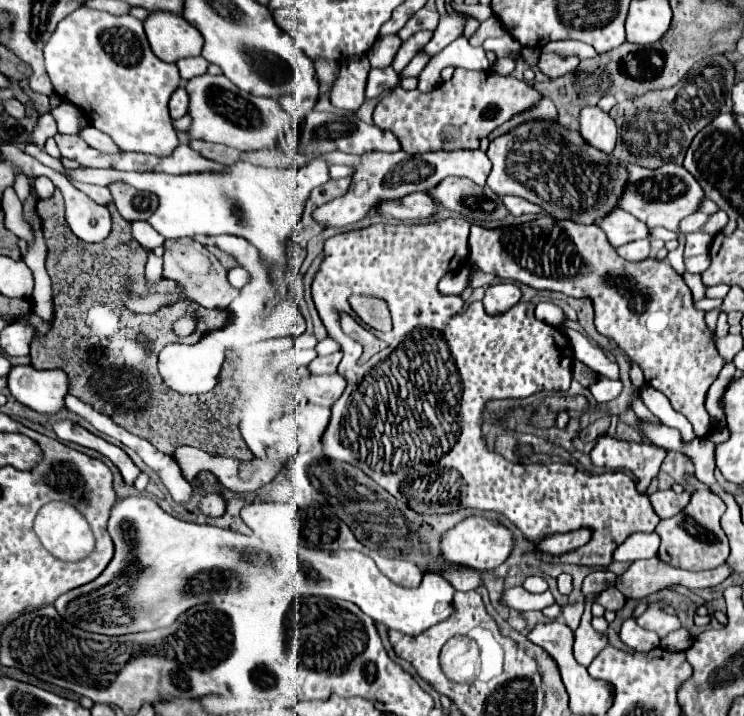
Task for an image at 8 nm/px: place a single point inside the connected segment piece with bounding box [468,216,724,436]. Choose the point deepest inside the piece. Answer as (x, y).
(645, 307)

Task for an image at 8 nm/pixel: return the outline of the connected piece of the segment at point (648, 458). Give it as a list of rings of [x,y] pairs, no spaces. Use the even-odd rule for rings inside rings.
[[[600,436],[590,452],[590,460],[600,468],[626,468],[638,480],[638,490],[644,492],[650,480],[658,474],[668,452],[652,448],[644,442],[622,442],[612,436]]]

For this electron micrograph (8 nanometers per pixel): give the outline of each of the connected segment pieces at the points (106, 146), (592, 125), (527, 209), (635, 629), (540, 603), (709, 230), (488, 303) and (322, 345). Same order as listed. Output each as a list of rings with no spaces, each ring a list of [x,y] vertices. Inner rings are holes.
[[[89,125],[78,133],[89,146],[96,148],[104,153],[116,153],[121,149],[114,144],[113,140],[107,134],[100,132],[98,129]]]
[[[586,106],[580,110],[580,136],[586,140],[586,144],[612,154],[618,130],[606,112],[602,112],[598,106]]]
[[[504,196],[502,198],[504,206],[508,208],[510,214],[514,216],[522,216],[522,214],[538,214],[542,208],[536,206],[536,204],[528,204],[524,198],[518,198],[518,196]]]
[[[634,618],[624,620],[624,624],[620,628],[620,638],[626,646],[630,646],[632,650],[638,650],[638,652],[648,652],[660,644],[660,638],[654,632],[640,628],[634,622]]]
[[[522,586],[506,588],[500,596],[500,604],[514,610],[544,610],[546,606],[552,606],[556,600],[550,594],[550,590],[542,594],[530,594]]]
[[[718,210],[718,212],[714,212],[710,218],[708,218],[708,222],[702,226],[702,230],[706,232],[706,234],[718,234],[724,226],[726,226],[726,222],[728,222],[728,216],[726,216],[726,212],[722,212],[722,210]]]
[[[500,282],[486,288],[484,294],[484,308],[490,314],[500,314],[514,306],[522,298],[522,290],[514,282]]]
[[[326,338],[326,340],[318,342],[318,346],[316,346],[318,356],[328,356],[328,354],[334,354],[334,352],[338,352],[338,350],[340,350],[340,346],[338,346],[332,338]]]

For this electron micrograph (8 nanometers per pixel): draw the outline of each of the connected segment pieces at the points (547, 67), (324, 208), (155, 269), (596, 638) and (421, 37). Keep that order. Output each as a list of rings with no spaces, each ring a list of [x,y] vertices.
[[[540,54],[540,58],[538,58],[538,68],[540,68],[540,72],[542,74],[546,74],[548,78],[560,78],[560,76],[564,76],[564,74],[570,74],[570,72],[574,72],[576,70],[576,66],[578,66],[578,58],[560,58],[560,56],[556,56],[556,54]]]
[[[404,150],[388,154],[388,152],[368,152],[368,154],[344,154],[344,152],[328,152],[318,154],[316,158],[324,158],[328,164],[344,164],[354,168],[352,184],[344,196],[334,198],[314,210],[314,220],[324,222],[328,226],[346,226],[350,222],[362,220],[380,200],[402,198],[412,192],[426,192],[434,188],[446,176],[464,176],[476,184],[484,184],[490,172],[490,160],[482,150],[454,150],[454,152],[426,152],[426,154],[408,154]]]
[[[148,250],[148,264],[146,264],[146,282],[156,284],[162,280],[162,258],[154,256],[154,252]]]
[[[599,593],[591,594],[585,598],[584,616],[582,622],[578,626],[578,630],[574,632],[574,656],[582,666],[590,666],[592,660],[606,648],[608,638],[600,632],[596,632],[590,626],[590,618],[592,618],[591,608],[594,600]]]
[[[422,30],[422,32],[416,32],[412,38],[404,40],[402,46],[398,48],[396,56],[394,56],[394,62],[392,62],[392,68],[400,74],[402,68],[424,48],[424,44],[432,38],[432,32],[430,30]]]

